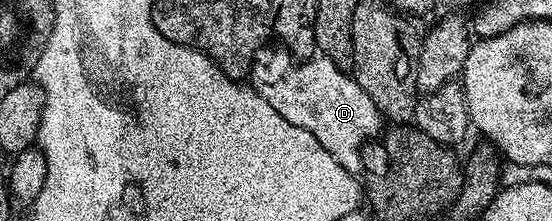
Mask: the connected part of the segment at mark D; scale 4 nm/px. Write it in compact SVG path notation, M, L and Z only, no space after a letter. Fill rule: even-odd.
M265 46L257 54L250 68L250 83L290 125L306 129L346 169L359 176L364 171L364 149L380 131L382 116L374 105L370 93L358 85L349 72L338 69L334 61L323 57L313 57L297 61L292 52L283 46Z

